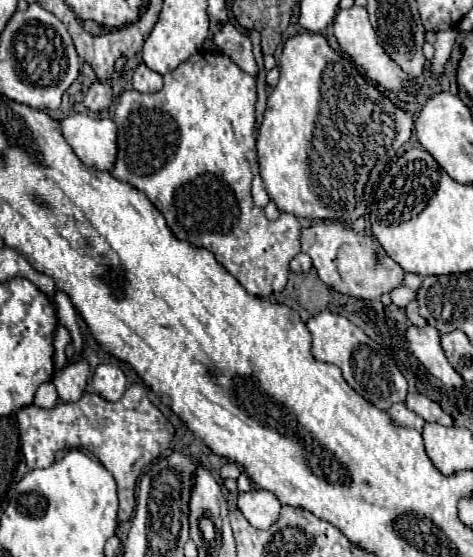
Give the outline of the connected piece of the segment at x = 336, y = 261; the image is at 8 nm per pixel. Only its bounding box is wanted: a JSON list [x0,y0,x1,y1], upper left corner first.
[301,220,405,299]

